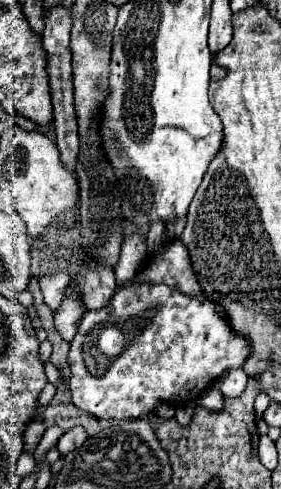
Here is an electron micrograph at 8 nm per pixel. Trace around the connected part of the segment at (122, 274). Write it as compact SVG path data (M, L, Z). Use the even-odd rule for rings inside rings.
M131 234L123 240L123 248L121 248L121 260L115 266L115 276L117 276L117 286L123 286L125 282L129 282L129 278L135 276L137 268L143 264L147 256L147 244L145 244L145 236L141 234Z

